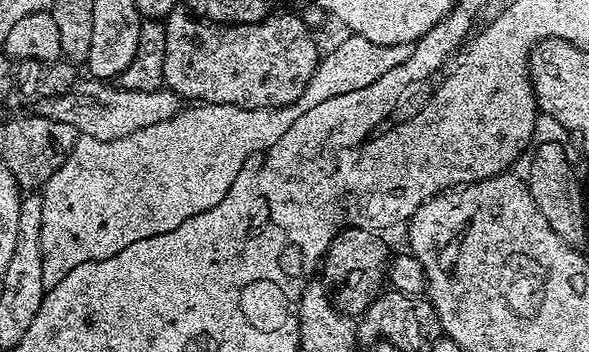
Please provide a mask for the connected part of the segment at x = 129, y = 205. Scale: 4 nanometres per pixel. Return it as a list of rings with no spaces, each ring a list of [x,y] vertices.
[[[352,33],[334,51],[320,56],[317,68],[307,81],[307,89],[299,93],[293,103],[282,107],[260,107],[247,109],[222,103],[201,103],[179,109],[171,117],[148,123],[145,127],[135,129],[118,139],[101,141],[90,135],[81,135],[76,145],[71,148],[63,165],[43,188],[43,229],[41,230],[41,248],[43,249],[43,285],[48,289],[59,285],[71,269],[96,259],[106,259],[127,245],[135,245],[135,241],[143,241],[143,237],[155,237],[159,233],[171,233],[187,217],[195,217],[195,213],[203,213],[211,209],[211,205],[219,205],[223,197],[227,197],[227,189],[231,189],[235,177],[239,177],[239,169],[252,155],[261,155],[307,109],[315,109],[325,101],[325,95],[343,97],[343,93],[352,93],[354,89],[364,89],[371,81],[379,81],[387,69],[395,69],[395,65],[405,63],[411,47],[407,43],[381,45],[375,41],[367,41],[361,35]]]

